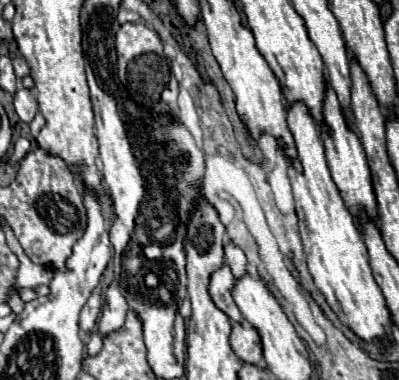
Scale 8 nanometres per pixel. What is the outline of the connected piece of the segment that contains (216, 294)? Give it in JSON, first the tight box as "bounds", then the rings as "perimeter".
{"bounds":[208,265,244,321],"perimeter":[[[224,265],[222,269],[218,269],[210,277],[210,287],[208,287],[210,289],[210,297],[212,297],[214,305],[218,309],[222,309],[232,321],[244,321],[242,313],[238,311],[238,307],[236,307],[236,303],[232,299],[232,285],[234,283],[236,283],[236,279],[234,279],[230,267]]]}

